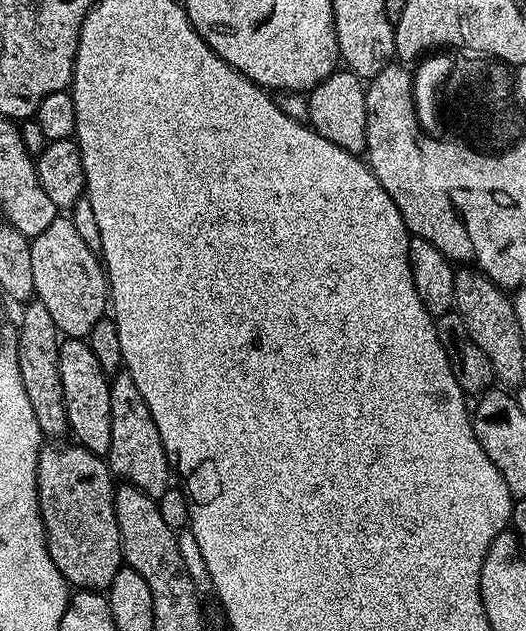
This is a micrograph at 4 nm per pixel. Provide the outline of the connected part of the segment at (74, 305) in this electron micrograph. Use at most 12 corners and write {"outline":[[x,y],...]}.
{"outline":[[59,218],[30,240],[34,295],[66,338],[108,312],[104,265]]}

